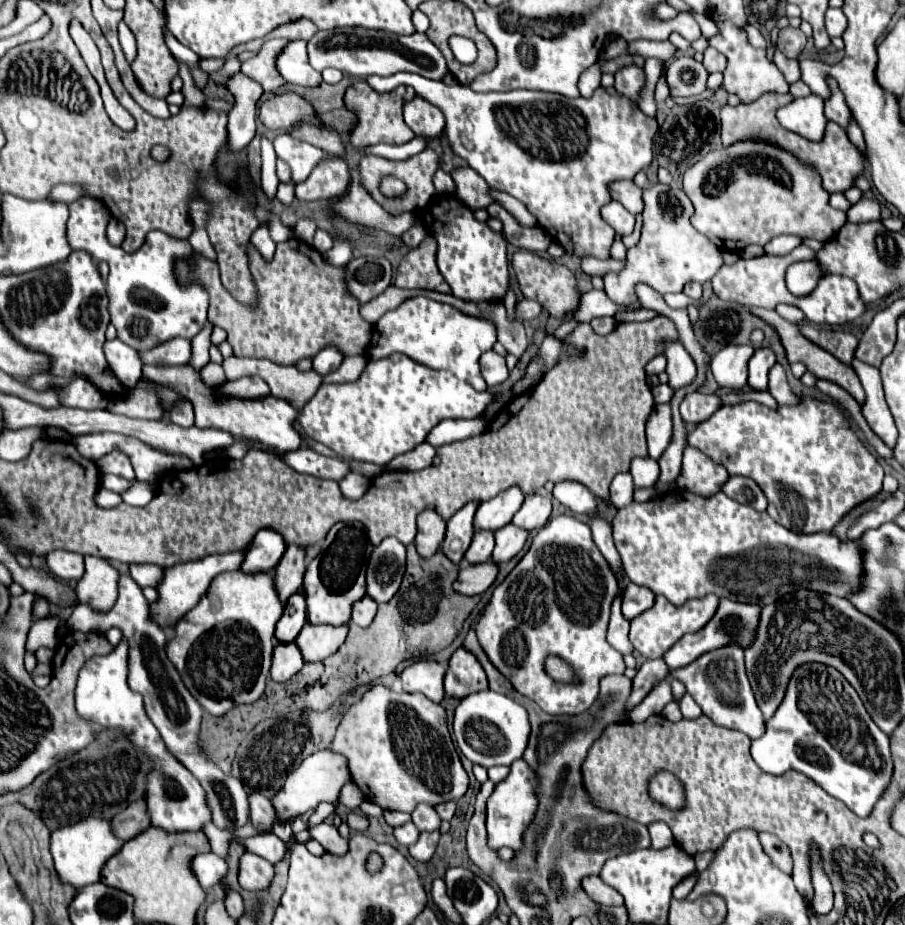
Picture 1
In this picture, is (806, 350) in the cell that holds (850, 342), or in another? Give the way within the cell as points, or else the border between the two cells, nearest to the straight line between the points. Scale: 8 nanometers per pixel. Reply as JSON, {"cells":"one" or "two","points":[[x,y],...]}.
{"cells":"two","points":[[801,332],[806,339],[818,345],[819,348],[825,349],[828,353],[834,355],[836,359],[842,361],[842,363],[845,363]]}

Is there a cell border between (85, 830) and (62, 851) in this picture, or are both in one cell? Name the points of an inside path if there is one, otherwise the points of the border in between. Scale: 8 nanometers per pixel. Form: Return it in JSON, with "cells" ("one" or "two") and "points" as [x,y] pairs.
{"cells":"one","points":[[70,837]]}

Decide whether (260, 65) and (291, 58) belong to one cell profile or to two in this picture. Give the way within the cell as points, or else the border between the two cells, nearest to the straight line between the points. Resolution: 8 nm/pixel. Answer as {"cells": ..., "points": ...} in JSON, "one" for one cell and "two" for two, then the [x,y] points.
{"cells":"two","points":[[287,80],[278,71],[277,60],[280,53],[283,53],[284,49],[288,46],[288,43],[291,43],[291,40]]}

